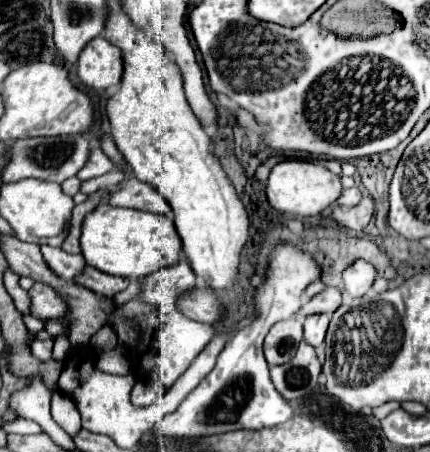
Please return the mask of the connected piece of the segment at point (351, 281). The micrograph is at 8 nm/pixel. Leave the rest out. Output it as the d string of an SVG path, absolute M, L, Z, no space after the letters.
M356 260L352 266L344 270L344 292L352 296L362 296L370 290L376 276L376 270L372 264L364 260Z

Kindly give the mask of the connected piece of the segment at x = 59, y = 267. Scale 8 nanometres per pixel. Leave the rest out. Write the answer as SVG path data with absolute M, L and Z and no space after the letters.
M42 246L40 248L44 262L50 266L50 270L62 278L62 280L72 280L84 266L84 258L76 254L68 254L62 248L52 248L52 246Z

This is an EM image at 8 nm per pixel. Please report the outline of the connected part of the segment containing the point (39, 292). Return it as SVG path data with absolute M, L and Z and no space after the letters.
M36 282L28 294L32 298L32 316L44 318L44 320L46 318L48 320L62 320L66 316L68 304L56 288Z

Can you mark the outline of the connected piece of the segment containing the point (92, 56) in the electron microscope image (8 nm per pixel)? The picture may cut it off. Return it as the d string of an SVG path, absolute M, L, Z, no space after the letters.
M96 36L86 44L78 56L78 76L80 80L94 88L104 90L122 80L124 58L122 50L110 44L104 36Z

